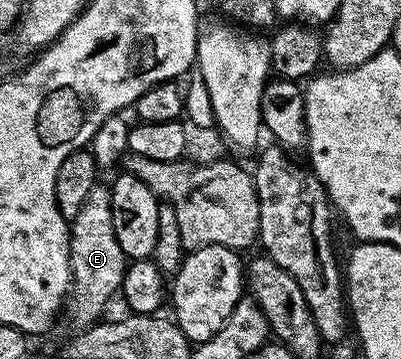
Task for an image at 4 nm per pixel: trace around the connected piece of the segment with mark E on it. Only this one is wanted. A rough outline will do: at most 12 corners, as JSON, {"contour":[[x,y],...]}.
{"contour":[[96,183],[69,223],[65,317],[90,329],[123,288],[129,259]]}

